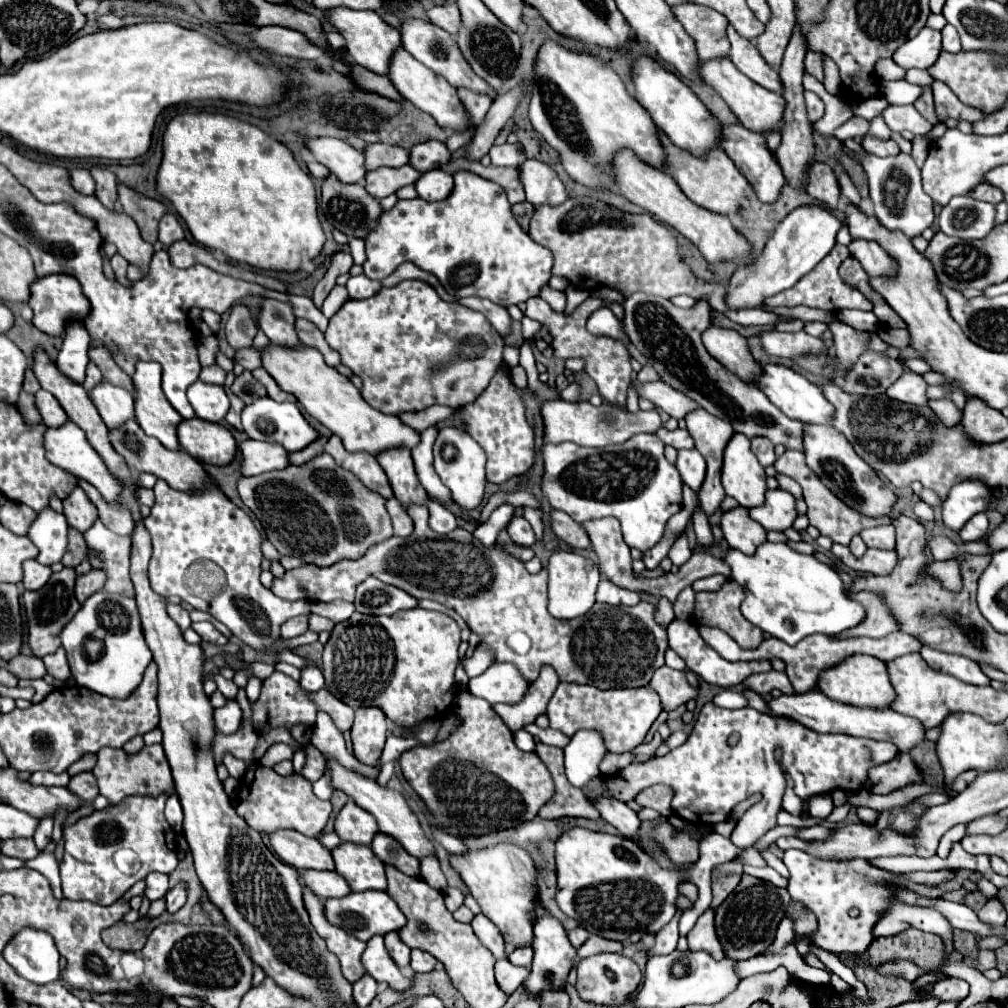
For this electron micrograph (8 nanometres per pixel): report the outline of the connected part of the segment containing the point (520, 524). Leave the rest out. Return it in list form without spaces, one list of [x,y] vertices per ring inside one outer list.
[[[514,517],[508,525],[508,535],[510,539],[516,543],[516,545],[522,545],[522,547],[532,547],[536,537],[534,537],[534,531],[530,527],[530,523],[524,519],[524,517]]]

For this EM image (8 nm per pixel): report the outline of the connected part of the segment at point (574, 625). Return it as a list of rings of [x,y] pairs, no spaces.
[[[410,505],[408,515],[414,521],[414,533],[406,541],[382,541],[366,551],[364,557],[356,561],[340,561],[338,565],[318,569],[316,565],[302,565],[298,569],[286,571],[282,577],[274,577],[272,593],[288,601],[354,601],[356,587],[366,577],[378,577],[380,581],[408,591],[416,599],[434,599],[450,609],[454,609],[468,627],[482,635],[482,645],[488,645],[496,651],[496,661],[510,661],[522,669],[522,675],[528,681],[536,681],[544,665],[554,667],[560,681],[594,685],[598,689],[624,689],[624,687],[642,687],[648,685],[654,671],[664,665],[664,651],[668,647],[666,629],[654,621],[654,605],[640,601],[634,607],[612,607],[612,605],[594,605],[594,617],[586,615],[586,637],[574,637],[574,633],[584,625],[584,617],[572,621],[558,621],[548,613],[548,573],[542,569],[536,575],[530,575],[518,559],[504,553],[498,547],[484,547],[478,539],[472,537],[466,529],[454,529],[448,535],[434,533],[428,527],[428,509],[426,505]]]

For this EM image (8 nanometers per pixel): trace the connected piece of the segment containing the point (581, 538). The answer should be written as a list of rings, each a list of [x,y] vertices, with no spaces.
[[[552,511],[552,529],[570,547],[574,547],[574,549],[590,549],[590,539],[588,539],[586,529],[580,523],[572,521],[570,515],[560,513],[560,511]]]

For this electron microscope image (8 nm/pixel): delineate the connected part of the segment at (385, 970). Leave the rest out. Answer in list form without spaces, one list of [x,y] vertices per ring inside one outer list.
[[[372,937],[368,941],[368,947],[362,955],[362,965],[366,967],[368,975],[372,975],[378,983],[386,983],[390,989],[404,993],[414,985],[414,977],[410,973],[404,973],[388,955],[384,947],[384,937]]]

